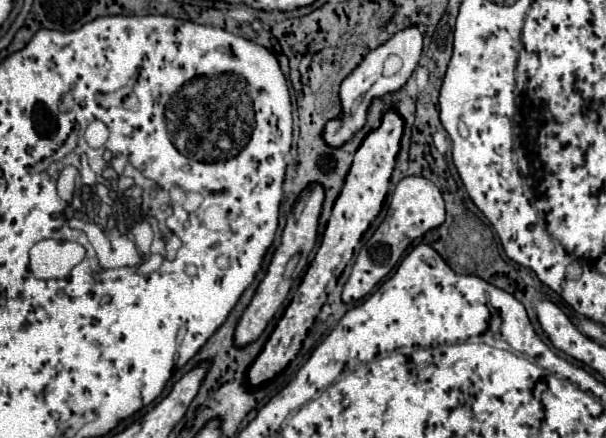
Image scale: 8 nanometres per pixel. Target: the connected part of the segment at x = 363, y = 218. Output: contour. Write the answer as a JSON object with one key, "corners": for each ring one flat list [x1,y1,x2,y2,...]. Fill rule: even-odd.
{"corners":[[387,111,383,115,381,127,371,131,365,137,363,145,357,149,357,153,353,157,345,187,343,187,339,199,335,201,335,207,333,207,333,213,331,213,331,219,329,219,329,229,325,229,325,237,329,237,329,233,333,235,333,231,335,231,335,241,339,241,339,245,345,245,345,241,349,241,349,237,351,237,351,245,359,243,361,235,367,231,371,221,377,217,377,213,381,211,383,201,387,197,391,171,393,171,393,165,395,165,395,157,399,153,401,133,403,133,403,119,395,111],[349,229,355,231,355,233,349,235]]}

